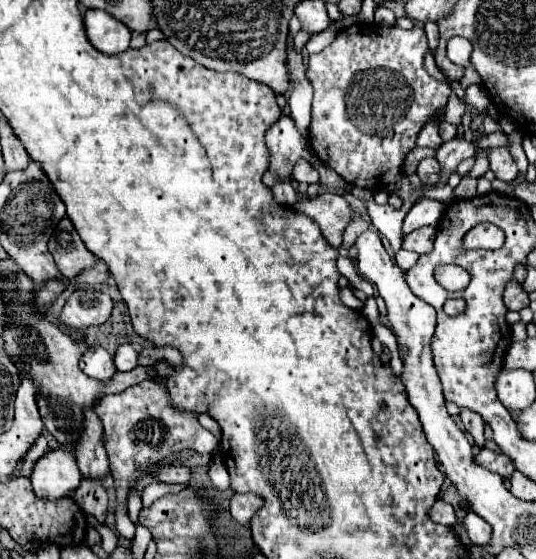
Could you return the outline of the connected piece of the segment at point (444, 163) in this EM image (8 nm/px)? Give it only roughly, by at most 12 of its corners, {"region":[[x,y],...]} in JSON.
{"region":[[459,137],[443,143],[435,159],[445,183],[463,159],[477,153],[475,143]]}

